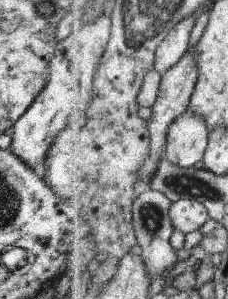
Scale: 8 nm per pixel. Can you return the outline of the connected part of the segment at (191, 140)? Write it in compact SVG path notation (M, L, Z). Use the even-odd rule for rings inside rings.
M186 111L169 128L165 157L177 166L195 166L207 151L209 132L201 116Z

